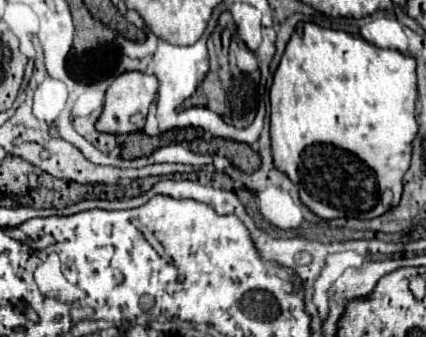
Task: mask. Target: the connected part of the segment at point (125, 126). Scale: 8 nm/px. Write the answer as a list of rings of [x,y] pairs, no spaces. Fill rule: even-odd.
[[[124,72],[120,74],[112,86],[106,90],[106,102],[104,102],[104,112],[96,122],[96,130],[104,132],[104,134],[132,134],[144,128],[148,110],[156,98],[156,90],[158,90],[158,80],[154,76],[142,74],[142,72]]]

